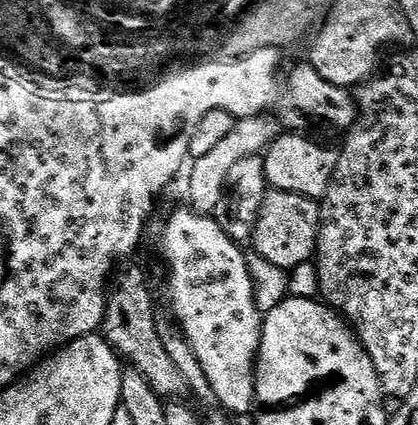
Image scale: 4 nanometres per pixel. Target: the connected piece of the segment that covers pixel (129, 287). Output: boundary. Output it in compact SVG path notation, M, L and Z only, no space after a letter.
M127 269L121 273L118 274L117 284L109 297L101 336L128 366L141 371L141 375L149 379L149 387L153 387L153 391L157 391L160 397L182 398L182 393L186 394L189 388L185 375L181 375L177 363L173 363L173 355L169 355L166 350L164 335L159 334L159 321L155 318L155 297L147 286L147 277L139 269Z

